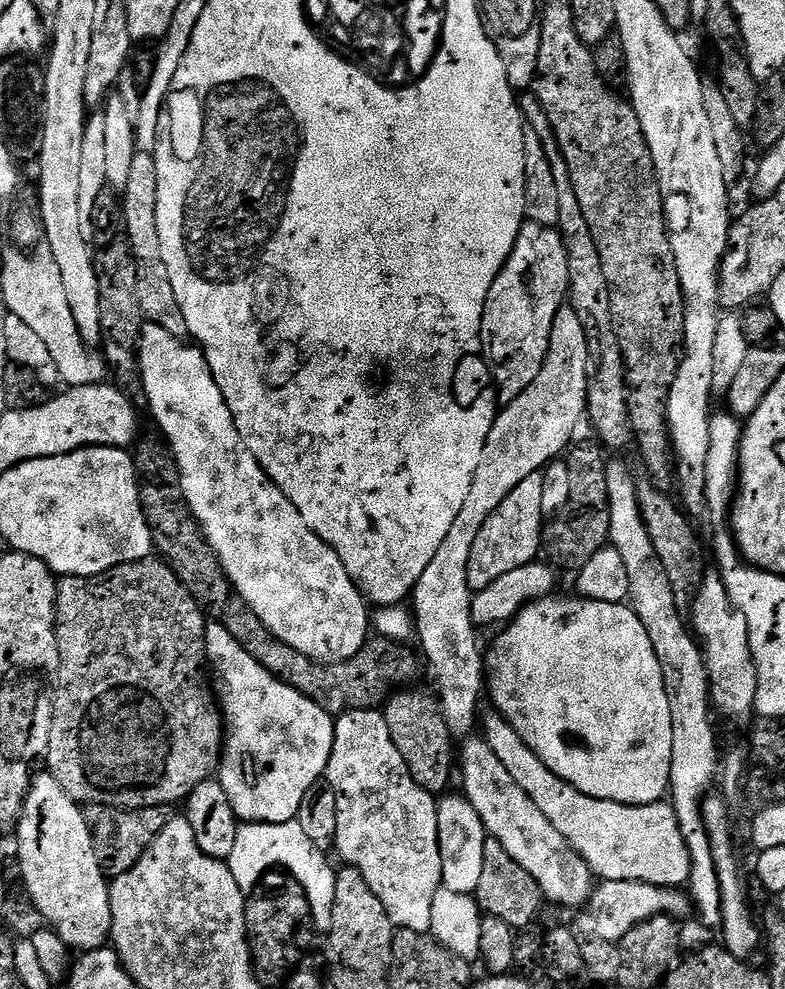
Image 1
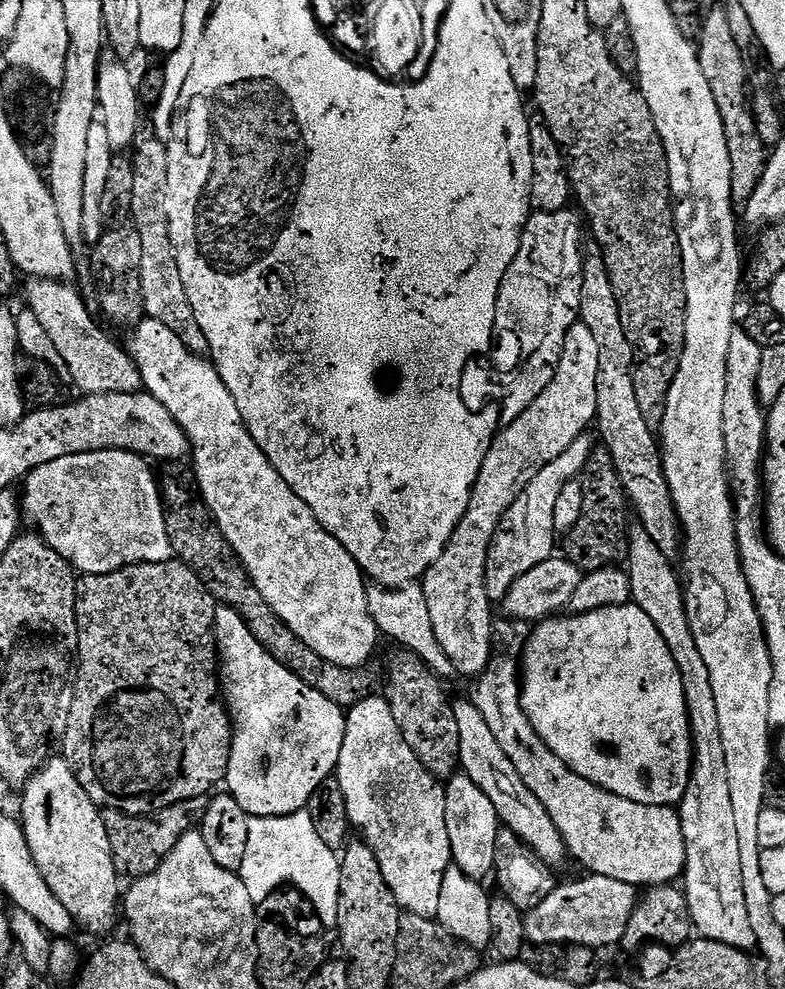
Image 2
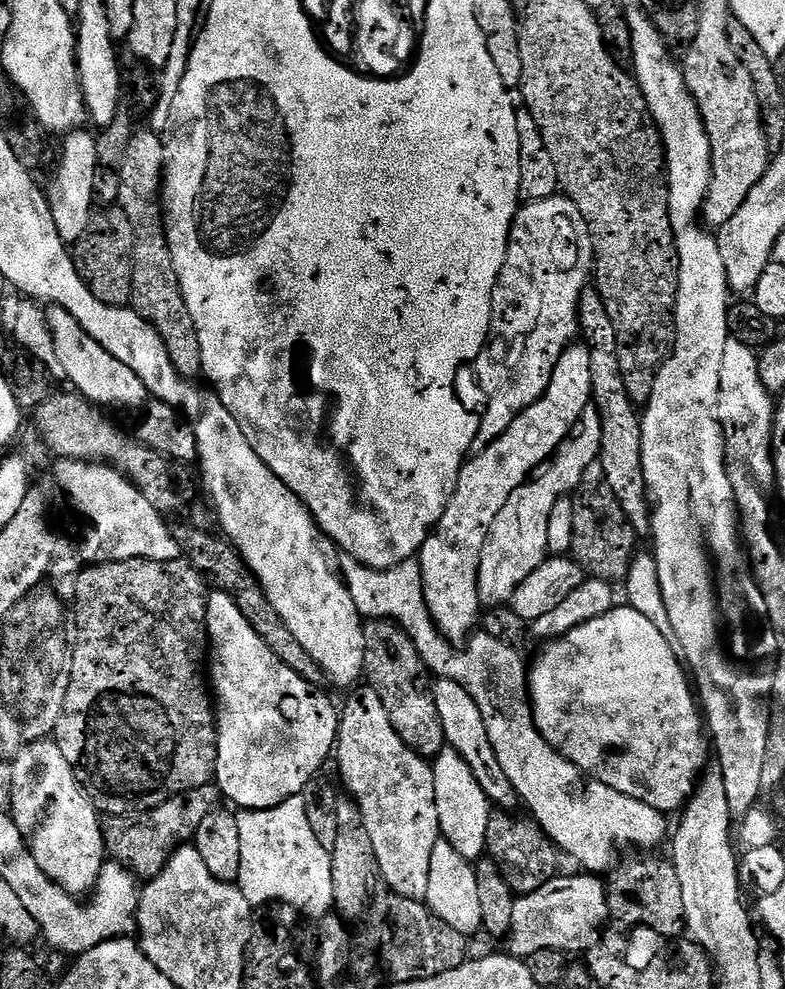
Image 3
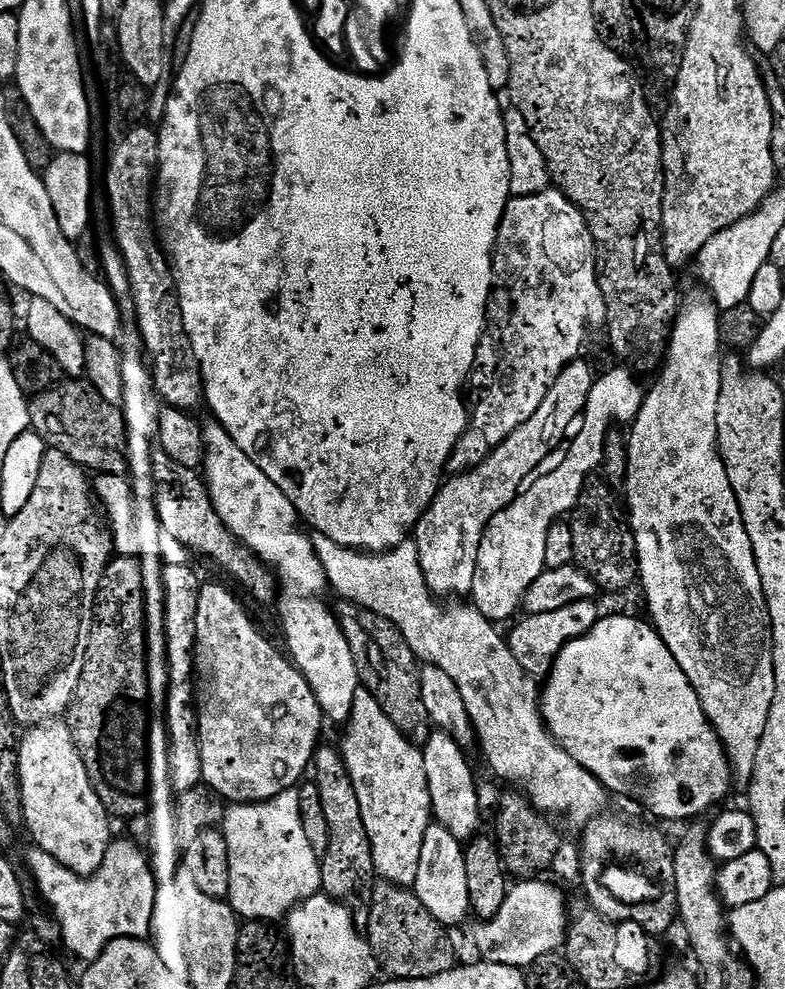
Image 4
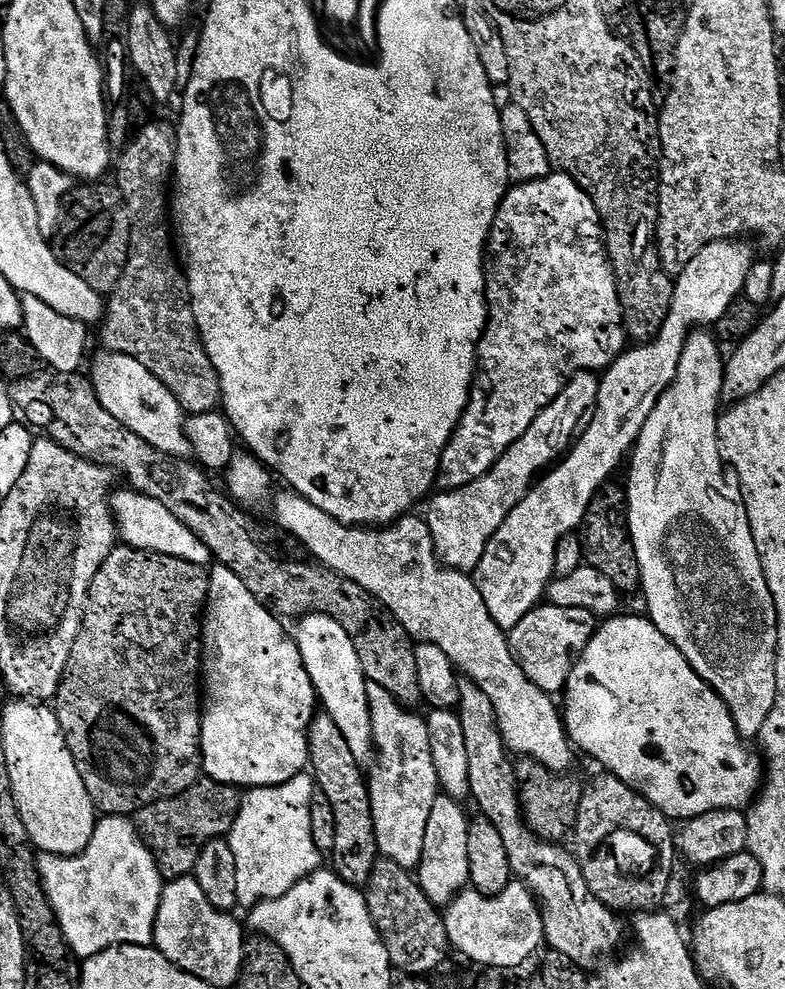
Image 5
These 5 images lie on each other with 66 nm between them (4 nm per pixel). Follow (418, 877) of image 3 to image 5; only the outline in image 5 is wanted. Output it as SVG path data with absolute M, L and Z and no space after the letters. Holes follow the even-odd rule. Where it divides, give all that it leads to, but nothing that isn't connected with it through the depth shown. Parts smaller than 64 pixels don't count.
M377 684L368 689L368 709L372 719L376 769L372 776L370 772L366 783L376 847L383 859L407 870L416 870L422 858L422 842L426 842L426 822L430 822L430 810L434 810L434 802L442 792L430 754L427 722L423 715L415 716L412 713L415 711L399 704Z

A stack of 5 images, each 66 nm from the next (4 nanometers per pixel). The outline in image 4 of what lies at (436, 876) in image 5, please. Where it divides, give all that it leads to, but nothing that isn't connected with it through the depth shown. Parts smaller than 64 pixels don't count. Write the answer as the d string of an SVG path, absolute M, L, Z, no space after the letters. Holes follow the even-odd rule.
M434 822L429 826L414 891L422 906L426 906L426 910L434 914L436 921L445 926L460 924L470 916L472 902L466 876L464 849L465 845L447 829L446 825Z

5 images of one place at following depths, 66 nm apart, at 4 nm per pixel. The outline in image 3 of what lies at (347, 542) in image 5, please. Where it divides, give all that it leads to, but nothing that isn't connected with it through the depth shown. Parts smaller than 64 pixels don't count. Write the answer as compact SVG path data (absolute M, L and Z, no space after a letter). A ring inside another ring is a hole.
M347 554L341 555L339 561L344 582L348 585L348 593L354 598L354 606L359 610L361 617L368 620L391 620L393 624L400 625L400 629L414 642L429 673L458 682L463 688L468 689L470 698L474 698L478 710L482 710L482 722L486 722L486 734L490 734L490 746L494 746L494 754L502 765L502 770L506 770L506 778L510 778L522 804L532 811L531 819L539 824L565 857L573 856L584 867L581 869L585 873L608 874L614 868L612 859L616 856L616 848L656 850L664 839L664 843L669 839L669 817L665 813L654 810L654 806L646 806L634 798L623 796L618 790L606 786L600 780L585 776L567 758L550 747L546 738L542 738L532 717L530 689L526 683L526 660L524 664L523 658L510 645L503 644L498 637L491 636L483 630L471 635L463 650L454 650L453 646L443 639L426 606L420 565L415 559L402 562L396 568L387 568L385 572L359 564L353 556Z

